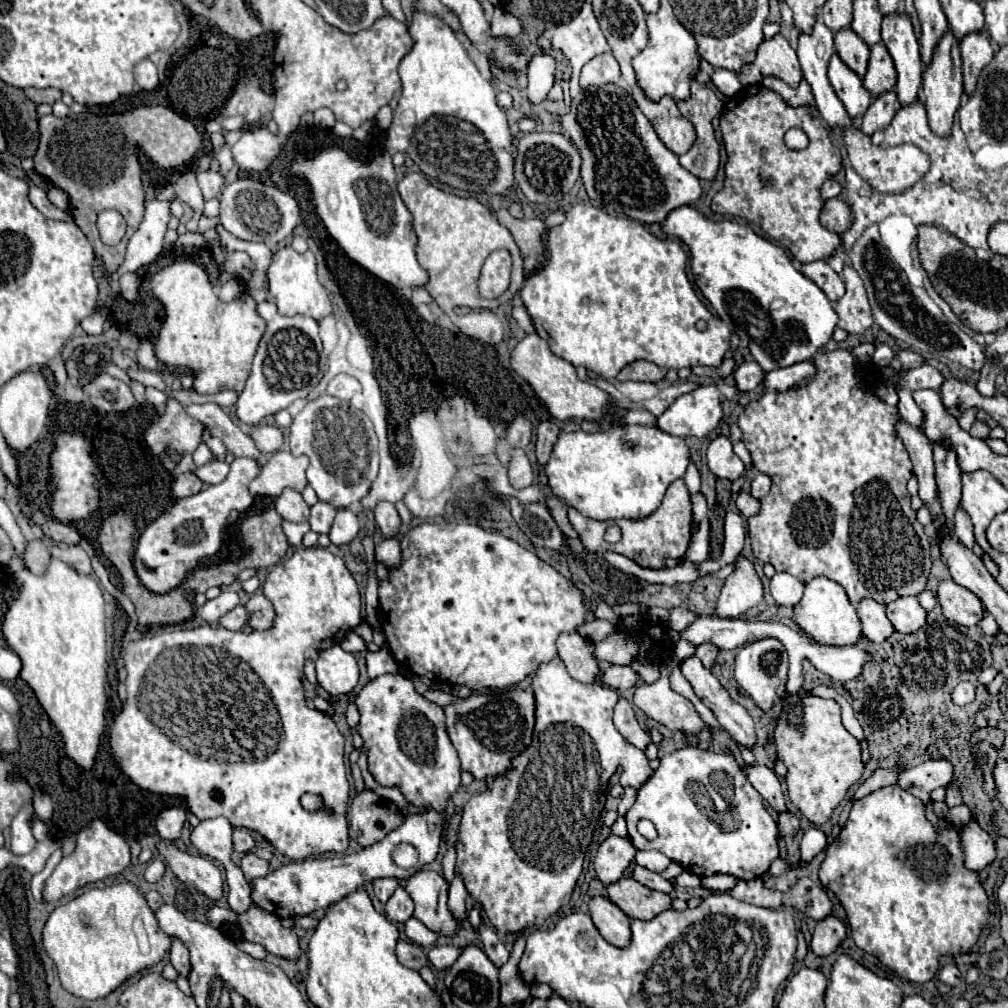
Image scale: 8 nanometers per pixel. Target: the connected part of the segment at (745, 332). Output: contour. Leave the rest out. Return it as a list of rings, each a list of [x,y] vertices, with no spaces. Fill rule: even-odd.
[[[691,204],[671,210],[661,228],[689,248],[697,288],[717,316],[749,342],[749,350],[765,374],[809,360],[829,342],[837,314],[823,290],[793,268],[781,246],[757,236],[747,224],[707,220]]]

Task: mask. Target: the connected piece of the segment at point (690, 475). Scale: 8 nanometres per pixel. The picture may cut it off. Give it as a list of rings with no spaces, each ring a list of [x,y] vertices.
[[[695,464],[689,466],[689,472],[685,474],[683,480],[685,480],[685,484],[687,484],[687,488],[689,488],[689,492],[691,492],[693,496],[697,496],[697,494],[701,492],[701,480],[699,480],[699,472],[697,472]]]

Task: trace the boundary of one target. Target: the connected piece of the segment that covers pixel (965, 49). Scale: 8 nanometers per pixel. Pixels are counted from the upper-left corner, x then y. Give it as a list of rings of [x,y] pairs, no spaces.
[[[983,32],[969,34],[961,40],[961,60],[963,60],[963,80],[965,80],[965,94],[975,94],[977,78],[981,70],[993,60],[993,48],[989,36]]]

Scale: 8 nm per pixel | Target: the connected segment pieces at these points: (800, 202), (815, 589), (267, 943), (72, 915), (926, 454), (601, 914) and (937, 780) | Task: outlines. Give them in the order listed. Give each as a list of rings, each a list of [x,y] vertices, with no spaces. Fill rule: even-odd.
[[[753,84],[753,86],[743,86],[741,92],[731,96],[731,100],[725,104],[719,120],[719,130],[727,150],[727,162],[725,162],[725,184],[715,194],[711,204],[713,212],[739,216],[745,218],[747,222],[761,226],[763,232],[767,232],[773,240],[777,240],[803,264],[813,260],[829,260],[839,250],[841,238],[839,234],[829,232],[819,224],[819,212],[823,208],[823,198],[819,194],[819,188],[825,180],[833,178],[841,170],[841,154],[833,146],[825,124],[813,116],[809,106],[793,108],[777,92],[761,84]],[[789,128],[801,128],[807,134],[809,146],[805,150],[789,150],[785,146],[783,136]]]
[[[817,576],[805,584],[805,594],[803,594],[801,602],[795,606],[793,620],[817,644],[851,646],[861,640],[861,620],[857,618],[855,606],[849,602],[845,590],[829,578]]]
[[[257,904],[243,914],[237,914],[235,924],[239,938],[261,944],[269,954],[295,960],[299,956],[299,938],[293,930],[281,926],[281,920],[271,912],[265,912]]]
[[[119,882],[105,888],[91,888],[67,904],[57,906],[43,928],[43,944],[57,966],[63,988],[83,1000],[97,1000],[113,992],[135,972],[157,964],[169,950],[171,940],[159,928],[157,918],[139,888],[131,882]]]
[[[899,418],[895,424],[895,432],[903,446],[909,452],[913,462],[913,474],[919,480],[919,496],[929,506],[933,514],[933,522],[941,524],[941,506],[937,502],[937,484],[935,484],[935,466],[933,466],[933,444],[931,440],[915,426],[911,426],[905,418]]]
[[[593,896],[589,900],[589,914],[593,918],[593,924],[609,944],[619,948],[625,948],[629,944],[629,916],[621,908],[617,908],[617,904],[613,904],[605,896]]]
[[[933,758],[921,762],[915,768],[905,770],[899,776],[897,784],[929,804],[929,794],[939,786],[947,786],[951,780],[953,780],[953,764],[947,758],[937,760]]]

